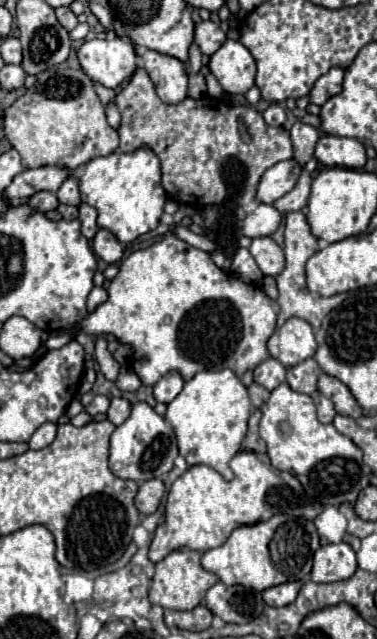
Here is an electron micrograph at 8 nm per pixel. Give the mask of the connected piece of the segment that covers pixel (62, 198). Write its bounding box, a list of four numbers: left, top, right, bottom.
[56,177,80,205]

